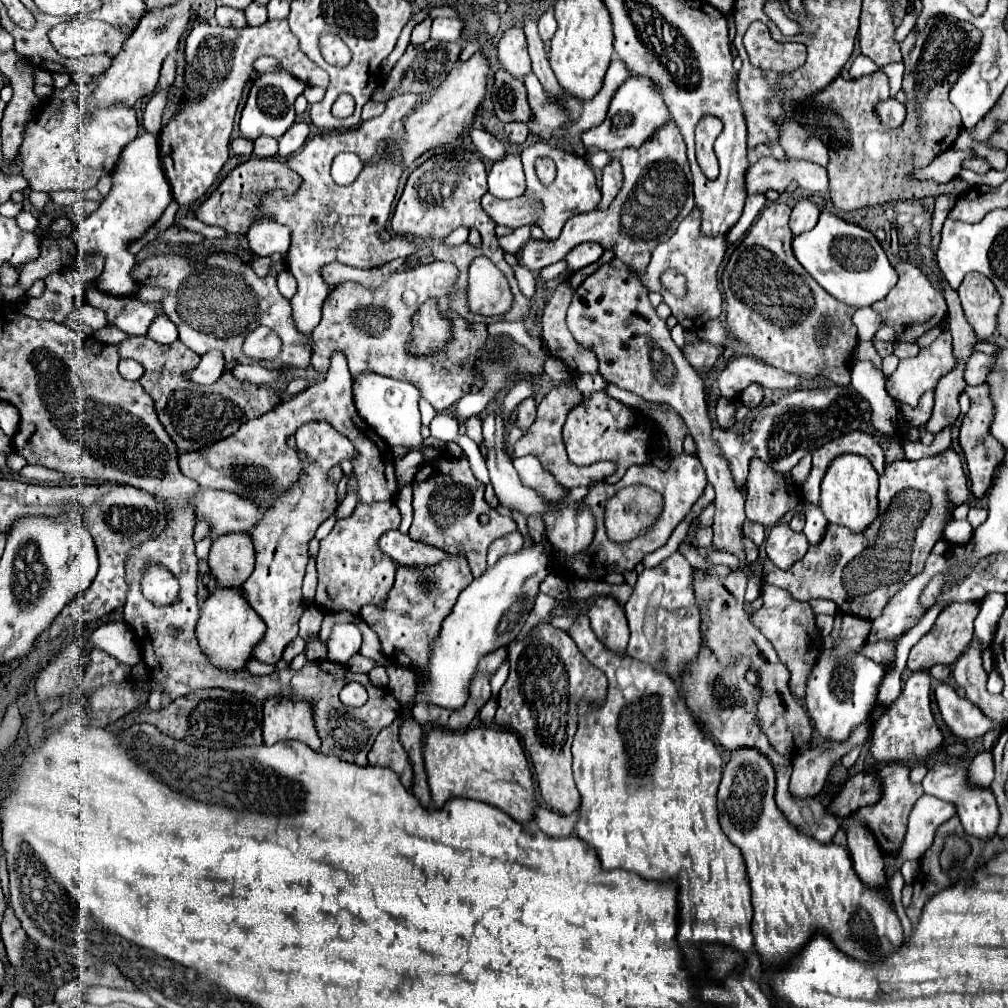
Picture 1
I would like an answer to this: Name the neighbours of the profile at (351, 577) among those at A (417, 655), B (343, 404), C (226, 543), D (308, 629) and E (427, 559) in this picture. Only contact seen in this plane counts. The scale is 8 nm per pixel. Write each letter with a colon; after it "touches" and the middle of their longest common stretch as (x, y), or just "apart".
A: touches (386, 595)
B: touches (376, 501)
C: apart
D: touches (319, 608)
E: touches (381, 548)

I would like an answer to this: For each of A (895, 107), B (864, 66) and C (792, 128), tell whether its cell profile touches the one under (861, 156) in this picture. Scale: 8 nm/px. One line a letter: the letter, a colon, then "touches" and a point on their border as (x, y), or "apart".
A: touches (882, 121)
B: touches (865, 75)
C: touches (816, 136)

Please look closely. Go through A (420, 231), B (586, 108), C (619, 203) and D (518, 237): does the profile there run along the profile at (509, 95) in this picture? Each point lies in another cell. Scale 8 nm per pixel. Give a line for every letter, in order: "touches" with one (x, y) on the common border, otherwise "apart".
A: apart
B: touches (527, 100)
C: apart
D: apart

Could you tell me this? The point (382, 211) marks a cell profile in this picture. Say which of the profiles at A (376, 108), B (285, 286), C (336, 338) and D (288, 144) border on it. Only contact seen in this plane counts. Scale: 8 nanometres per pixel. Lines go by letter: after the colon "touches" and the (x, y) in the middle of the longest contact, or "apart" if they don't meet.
A: touches (376, 115)
B: touches (295, 281)
C: touches (320, 312)
D: touches (298, 149)

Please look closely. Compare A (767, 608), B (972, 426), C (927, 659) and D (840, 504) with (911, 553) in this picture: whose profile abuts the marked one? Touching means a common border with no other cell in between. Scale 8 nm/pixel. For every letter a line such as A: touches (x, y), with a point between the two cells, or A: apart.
A: touches (783, 589)
B: touches (968, 485)
C: apart
D: touches (871, 522)

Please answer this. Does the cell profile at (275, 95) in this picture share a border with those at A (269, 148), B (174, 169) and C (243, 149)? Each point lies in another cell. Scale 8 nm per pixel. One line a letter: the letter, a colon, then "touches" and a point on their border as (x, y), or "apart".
A: touches (265, 135)
B: touches (293, 74)
C: touches (248, 138)

